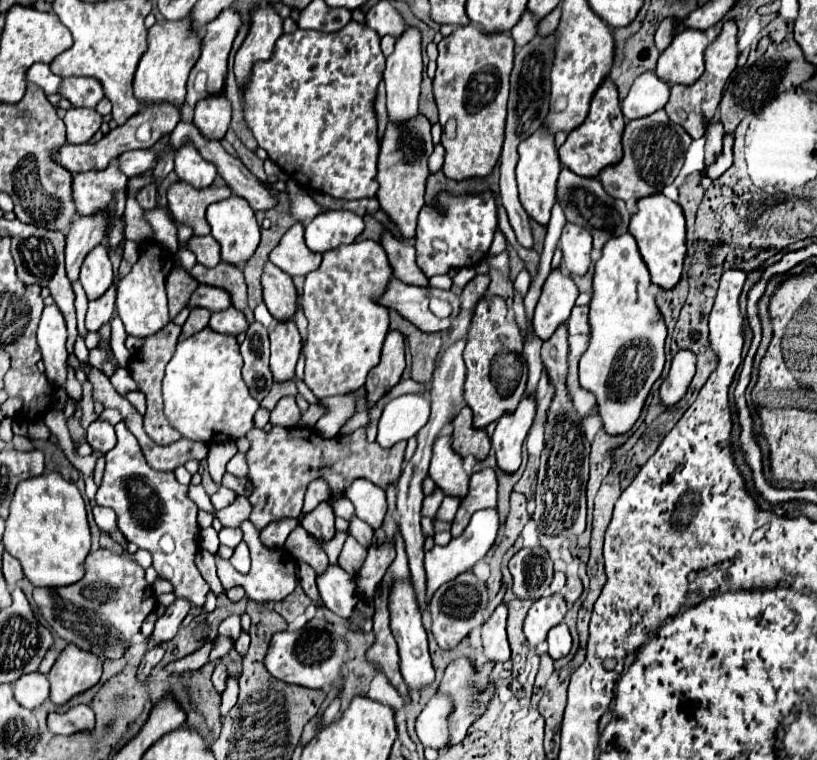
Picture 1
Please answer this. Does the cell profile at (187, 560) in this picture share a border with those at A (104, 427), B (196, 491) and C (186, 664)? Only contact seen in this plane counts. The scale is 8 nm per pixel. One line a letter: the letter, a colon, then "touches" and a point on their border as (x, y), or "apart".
A: touches (116, 439)
B: touches (191, 499)
C: apart

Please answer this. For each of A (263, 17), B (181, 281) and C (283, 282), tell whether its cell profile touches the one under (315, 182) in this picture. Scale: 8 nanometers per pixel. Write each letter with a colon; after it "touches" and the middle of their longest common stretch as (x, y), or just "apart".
A: touches (261, 60)
B: apart
C: apart

